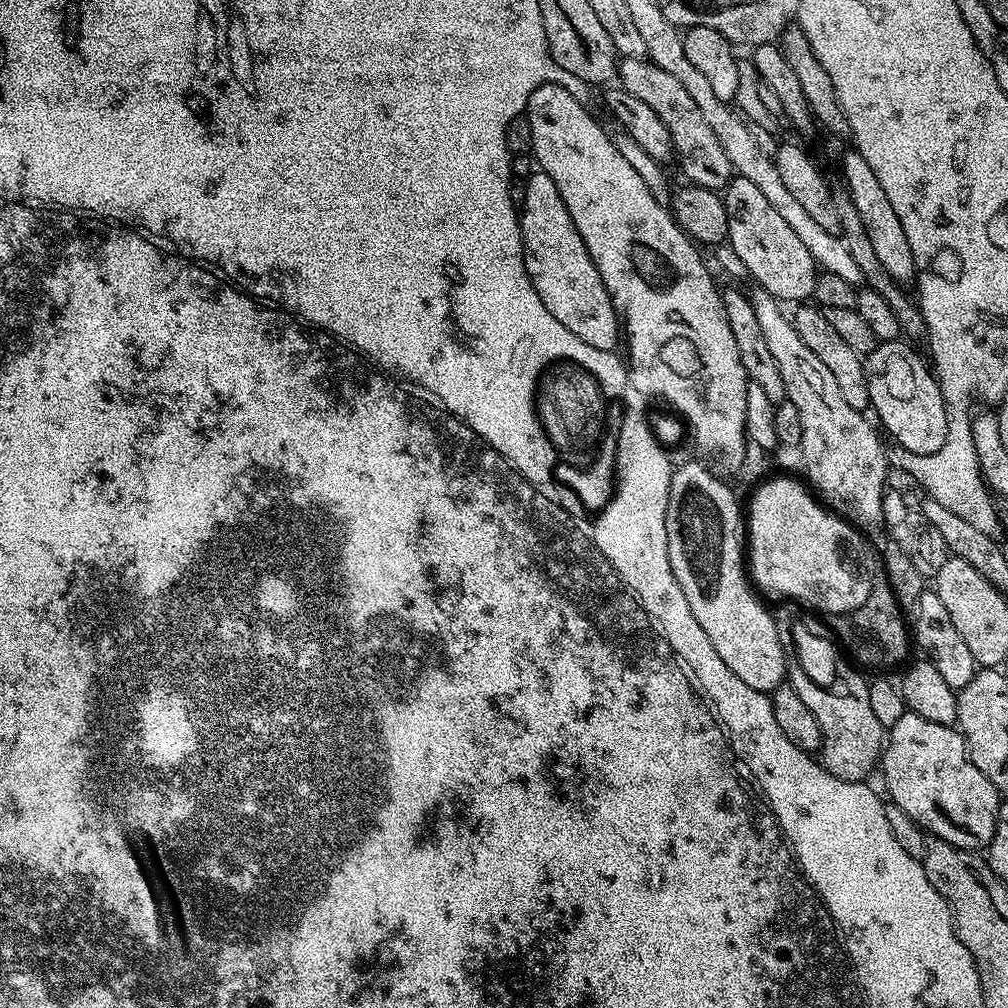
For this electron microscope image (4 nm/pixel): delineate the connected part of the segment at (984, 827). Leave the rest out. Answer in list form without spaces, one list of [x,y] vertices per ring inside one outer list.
[[[905,711],[898,722],[887,733],[886,743],[882,748],[882,769],[884,768],[884,784],[888,787],[887,799],[893,804],[902,806],[910,818],[924,829],[929,837],[945,840],[959,848],[969,850],[987,849],[994,838],[994,822],[1002,803],[1002,797],[996,788],[974,766],[968,757],[968,746],[964,737],[955,727],[947,728],[938,722],[926,722],[918,714]]]

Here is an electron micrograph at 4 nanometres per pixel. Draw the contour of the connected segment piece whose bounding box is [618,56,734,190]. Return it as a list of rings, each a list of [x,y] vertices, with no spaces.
[[[626,56],[618,64],[618,84],[630,94],[634,94],[634,98],[646,102],[646,106],[653,108],[654,114],[658,114],[658,118],[666,122],[666,130],[670,130],[673,153],[677,157],[681,156],[680,168],[684,171],[688,184],[713,190],[728,187],[734,173],[730,158],[726,158],[726,150],[722,150],[714,130],[710,130],[710,125],[706,123],[706,118],[702,118],[698,106],[694,106],[690,94],[686,94],[686,89],[671,74],[666,74],[666,70],[662,70],[647,58]]]

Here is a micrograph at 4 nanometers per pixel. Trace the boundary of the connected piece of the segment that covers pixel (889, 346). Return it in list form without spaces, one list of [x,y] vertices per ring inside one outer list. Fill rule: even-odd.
[[[903,339],[877,343],[863,357],[864,377],[870,390],[871,411],[876,411],[875,419],[878,424],[880,419],[879,427],[885,433],[888,431],[901,444],[904,452],[925,456],[942,450],[942,442],[946,442],[948,415],[940,381],[936,379],[926,360],[924,365],[923,358],[911,347],[915,348]]]

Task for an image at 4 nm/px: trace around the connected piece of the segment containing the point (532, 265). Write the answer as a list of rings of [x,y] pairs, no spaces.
[[[536,170],[524,185],[526,202],[518,210],[524,239],[524,265],[534,290],[538,290],[538,298],[542,298],[542,306],[546,306],[570,334],[582,338],[582,342],[597,350],[616,352],[616,343],[622,340],[621,321],[602,282],[602,274],[598,274],[598,266],[594,266],[586,242],[582,242],[582,234],[578,234],[578,226],[574,226],[574,218],[570,218],[562,194],[558,194],[554,178]]]

